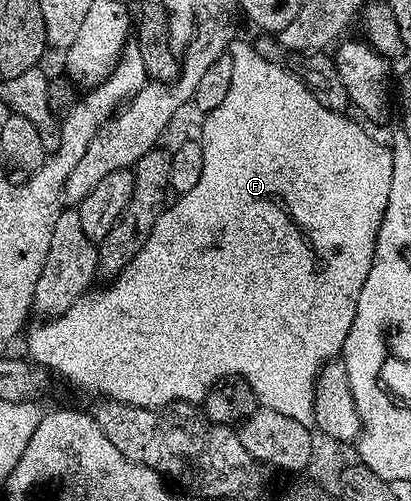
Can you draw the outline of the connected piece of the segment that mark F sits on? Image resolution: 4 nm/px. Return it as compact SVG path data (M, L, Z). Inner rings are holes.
M234 40L233 44L229 46L228 53L233 56L231 87L228 89L223 103L219 103L219 107L215 107L215 111L206 113L203 117L205 122L202 123L201 134L199 134L201 150L203 151L203 175L199 175L199 183L195 183L195 187L191 187L191 191L180 194L176 198L177 202L174 200L172 204L161 212L159 219L155 223L155 227L151 227L151 235L147 235L147 243L143 243L143 247L135 255L135 259L131 259L131 263L127 263L121 269L120 273L108 282L109 289L101 289L98 293L96 291L84 293L63 315L46 320L44 323L41 323L45 325L37 325L33 330L31 330L32 328L28 330L28 333L30 333L29 353L27 353L27 357L34 365L40 365L42 370L48 371L50 374L52 374L51 372L58 373L63 380L70 381L75 388L82 389L85 393L102 393L100 395L102 398L111 401L122 401L125 405L133 405L137 409L161 409L174 403L201 403L204 402L205 394L218 381L226 377L242 377L251 386L255 396L257 396L258 406L270 409L271 411L279 411L279 415L287 415L287 419L295 419L295 423L312 426L313 400L315 399L317 376L326 361L336 358L344 350L345 340L351 331L351 323L355 323L357 304L359 303L359 291L363 291L363 283L367 283L367 271L371 271L371 263L375 255L377 232L381 226L383 215L387 211L387 199L391 195L393 155L388 144L380 145L367 130L360 129L351 118L345 117L349 115L341 111L334 111L323 107L323 103L319 103L319 99L315 99L315 95L311 95L311 91L305 84L295 74L290 73L284 64L263 59L263 55L259 55L259 51L255 51L248 40L246 42L241 40Z

